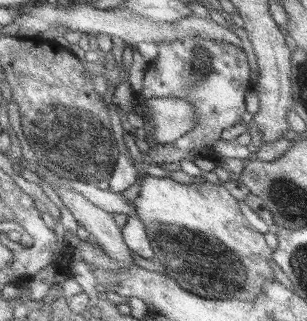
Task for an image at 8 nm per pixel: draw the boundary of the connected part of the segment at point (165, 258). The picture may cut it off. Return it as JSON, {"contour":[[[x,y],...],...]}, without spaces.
{"contour":[[[149,175],[137,185],[140,189],[133,202],[134,215],[145,224],[155,253],[154,260],[161,263],[167,269],[166,274],[183,289],[204,298],[254,302],[267,280],[277,281],[269,265],[269,262],[273,262],[272,249],[267,245],[264,235],[249,224],[243,216],[239,201],[225,187],[204,180],[184,185],[173,179]]]}

